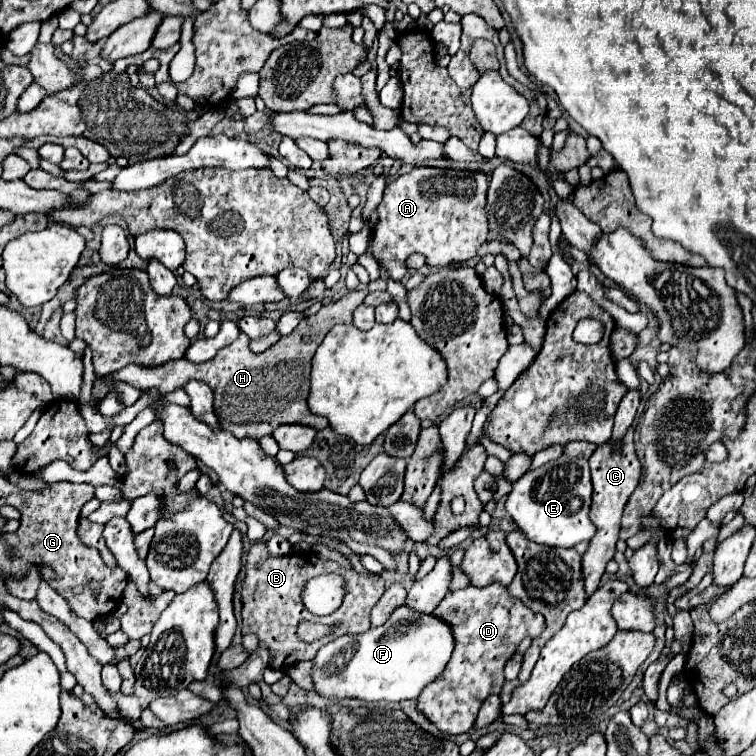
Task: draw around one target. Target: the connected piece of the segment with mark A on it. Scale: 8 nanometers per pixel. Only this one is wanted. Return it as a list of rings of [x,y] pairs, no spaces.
[[[414,167],[410,173],[400,175],[386,185],[384,197],[378,205],[378,223],[372,229],[372,255],[380,265],[384,265],[390,279],[400,281],[406,275],[406,257],[410,253],[422,253],[426,265],[446,267],[452,263],[468,261],[476,255],[478,247],[488,239],[488,219],[486,219],[486,191],[488,177],[484,173],[470,171],[446,171],[434,167]]]

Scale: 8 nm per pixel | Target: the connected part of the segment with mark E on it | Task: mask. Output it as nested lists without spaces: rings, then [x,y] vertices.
[[[560,455],[512,483],[506,511],[528,541],[548,547],[574,547],[580,541],[590,541],[594,535],[594,525],[588,519],[590,501],[592,481],[588,459]]]

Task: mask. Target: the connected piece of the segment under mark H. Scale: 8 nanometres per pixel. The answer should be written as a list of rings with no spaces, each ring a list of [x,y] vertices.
[[[382,277],[369,282],[366,287],[350,291],[342,299],[332,301],[318,313],[302,319],[300,325],[290,335],[280,337],[276,345],[272,345],[268,351],[260,355],[254,355],[248,349],[248,337],[240,333],[236,341],[222,347],[212,359],[204,363],[190,363],[188,359],[180,359],[170,361],[168,365],[160,365],[160,369],[140,369],[138,365],[128,365],[112,373],[112,377],[120,377],[120,381],[128,381],[130,385],[136,385],[140,389],[154,387],[162,395],[172,393],[174,389],[186,385],[190,379],[200,379],[214,393],[214,413],[218,417],[220,427],[230,431],[238,439],[242,437],[260,439],[264,435],[270,435],[272,429],[284,423],[304,423],[320,431],[328,427],[328,421],[324,421],[324,417],[308,413],[306,405],[310,385],[310,359],[314,357],[314,351],[318,349],[326,333],[332,329],[332,325],[336,323],[352,325],[354,309],[364,301],[368,293],[374,291],[386,291],[386,281]]]

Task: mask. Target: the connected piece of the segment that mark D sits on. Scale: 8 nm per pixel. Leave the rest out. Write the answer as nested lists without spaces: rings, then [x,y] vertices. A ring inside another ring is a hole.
[[[492,583],[488,587],[470,585],[466,589],[448,593],[432,615],[440,617],[452,627],[454,651],[440,677],[426,685],[418,695],[416,709],[442,733],[460,735],[474,725],[484,699],[502,691],[504,663],[516,653],[516,647],[524,637],[534,639],[542,633],[544,617],[528,609],[500,583]]]

